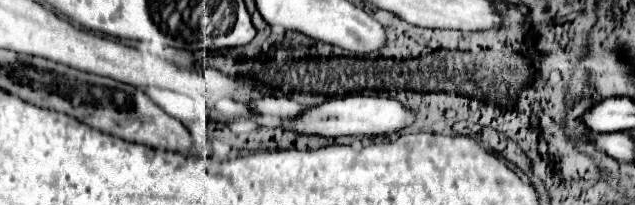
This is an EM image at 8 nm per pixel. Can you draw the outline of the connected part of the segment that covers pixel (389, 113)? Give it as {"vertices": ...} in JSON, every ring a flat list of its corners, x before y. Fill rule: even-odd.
{"vertices":[[353,94,353,96,343,96,343,98,331,98,319,106,313,106,309,110,303,110,301,116,295,116,289,120,285,126,291,132,297,134,317,134,325,138,337,138,345,134,357,134,357,136,377,136,377,134,391,134,407,126,415,114,401,106,401,102,391,100,391,98,381,98,381,96,363,96,363,94]]}

